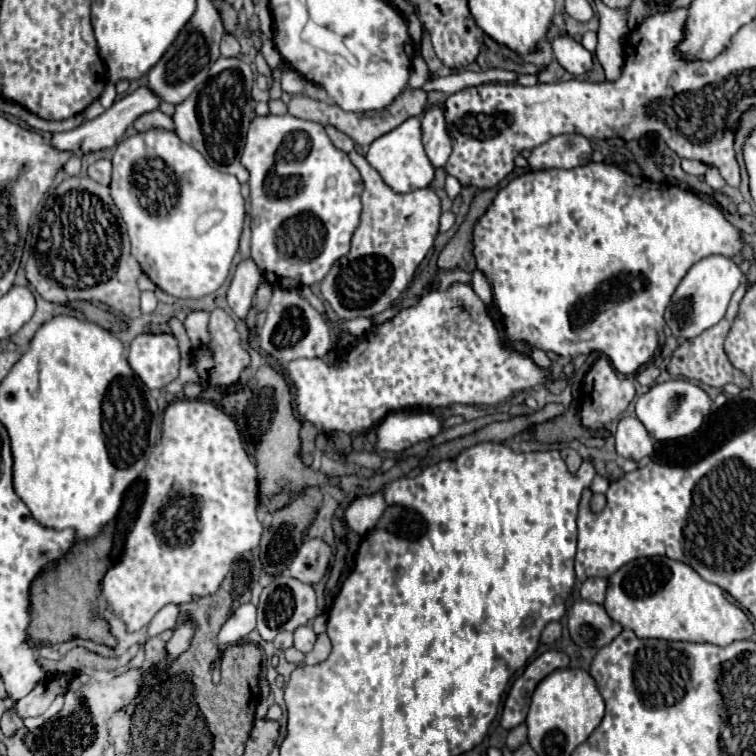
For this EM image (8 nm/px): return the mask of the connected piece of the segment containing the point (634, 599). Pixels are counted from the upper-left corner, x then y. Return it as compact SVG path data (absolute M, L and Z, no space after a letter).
M663 556L637 558L621 566L613 576L607 578L607 596L603 606L615 622L623 624L623 628L633 630L637 638L709 642L717 646L727 646L735 640L747 640L753 634L753 624L747 620L747 614L739 606L731 604L719 586L705 582L691 566Z

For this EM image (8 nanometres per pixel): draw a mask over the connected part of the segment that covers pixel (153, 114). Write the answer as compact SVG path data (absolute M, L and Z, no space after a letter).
M151 110L147 114L141 114L133 122L133 128L137 132L145 132L147 128L167 128L167 130L173 130L173 124L171 124L171 118L167 114L163 114L161 110Z

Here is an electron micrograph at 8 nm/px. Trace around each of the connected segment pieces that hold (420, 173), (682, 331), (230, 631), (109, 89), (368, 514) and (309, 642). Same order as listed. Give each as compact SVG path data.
M407 118L403 124L399 124L391 132L373 140L365 158L381 174L383 182L393 192L399 192L399 194L419 190L419 188L427 188L431 184L433 176L435 176L435 170L431 168L431 162L427 160L427 154L423 150L419 118Z
M707 256L693 264L681 284L677 286L667 310L665 310L665 324L671 328L673 336L677 338L695 338L703 330L715 326L727 310L727 304L741 282L739 266L727 256Z
M251 602L241 604L223 624L219 630L219 642L229 646L229 644L239 644L241 640L247 638L247 634L255 628L255 606Z
M107 82L98 100L105 109L108 109L113 105L113 102L115 102L116 97L117 97L117 92L115 84Z
M383 490L375 492L375 494L367 494L367 496L357 496L345 510L345 518L347 524L353 532L357 534L365 534L367 530L371 530L383 516L387 504L383 498Z
M299 626L293 634L295 634L295 644L293 644L293 646L295 646L299 652L307 654L307 652L313 650L313 644L315 644L317 636L315 636L315 632L313 632L309 626Z

